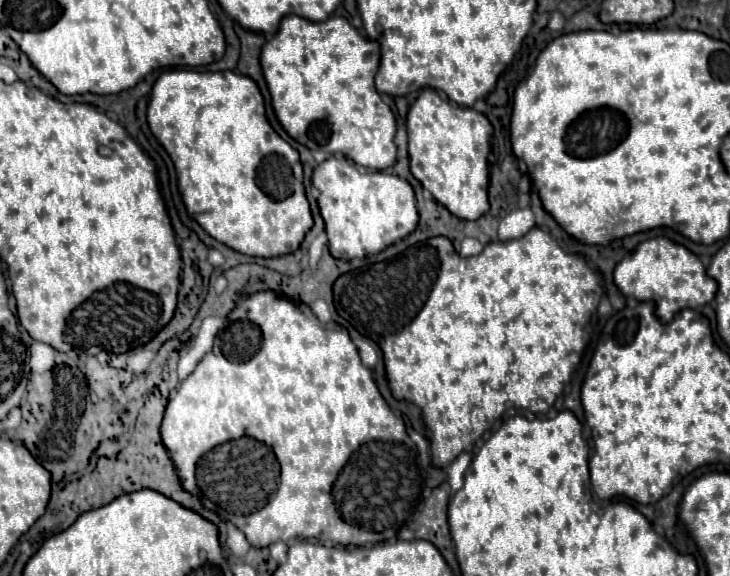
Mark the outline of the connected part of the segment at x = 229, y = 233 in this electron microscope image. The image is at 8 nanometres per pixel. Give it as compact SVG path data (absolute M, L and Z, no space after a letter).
M168 70L152 86L146 120L150 132L176 162L182 202L204 232L246 256L286 256L300 246L304 234L314 224L304 194L300 156L268 124L264 114L264 98L252 78L230 70Z

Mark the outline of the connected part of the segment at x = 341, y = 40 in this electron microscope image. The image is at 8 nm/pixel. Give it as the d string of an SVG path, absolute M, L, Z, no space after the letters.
M294 14L284 16L274 38L264 44L260 64L272 96L272 108L290 138L308 146L310 150L352 158L354 164L368 170L384 170L396 162L396 146L392 142L396 120L392 110L382 102L374 88L374 76L380 64L380 48L376 42L360 36L346 18L332 16L324 22L310 22Z

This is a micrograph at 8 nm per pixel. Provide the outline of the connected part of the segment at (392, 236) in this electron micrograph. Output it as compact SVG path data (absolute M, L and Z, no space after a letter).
M330 156L322 164L314 168L312 174L312 184L320 190L318 196L318 210L324 218L326 224L326 236L328 236L328 250L334 258L362 258L366 254L378 254L390 244L394 244L400 238L406 238L418 224L418 212L416 212L416 198L412 186L394 176L394 174L384 174L384 172L366 172L360 170L352 164L348 164L346 158L336 158Z

